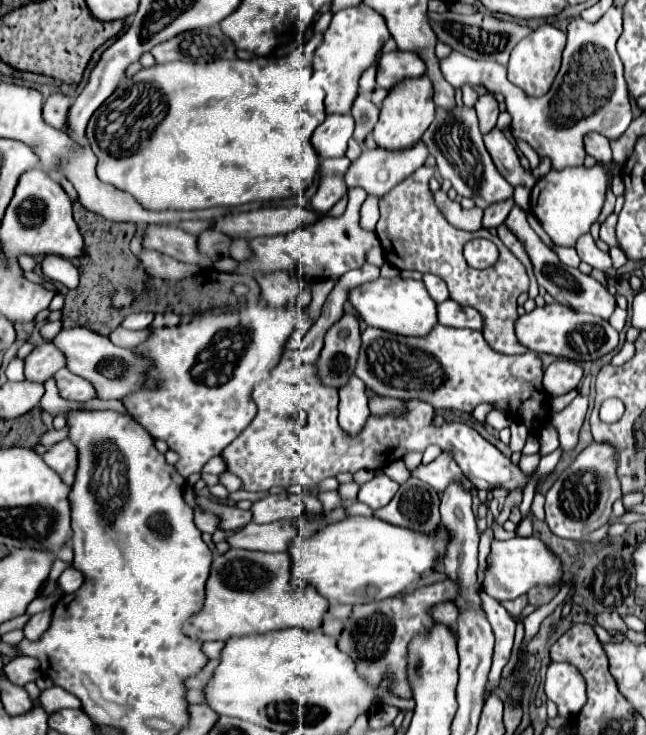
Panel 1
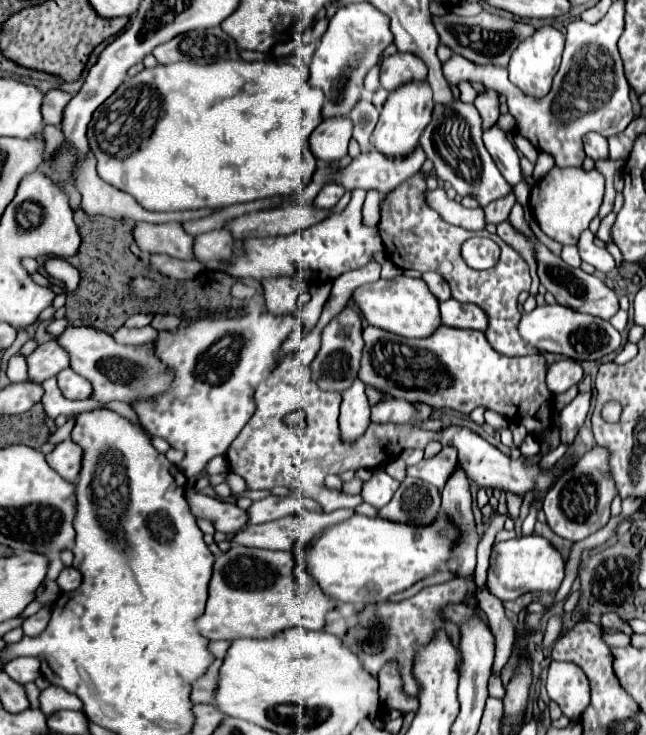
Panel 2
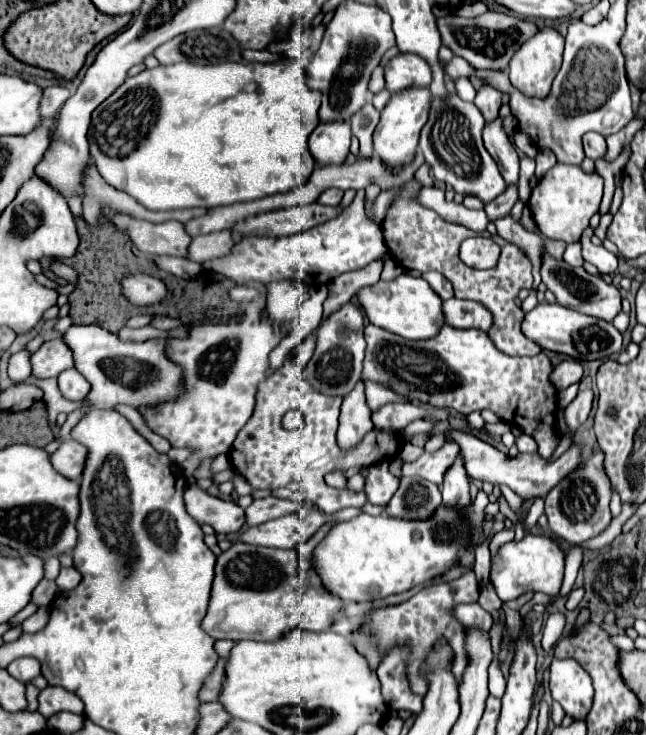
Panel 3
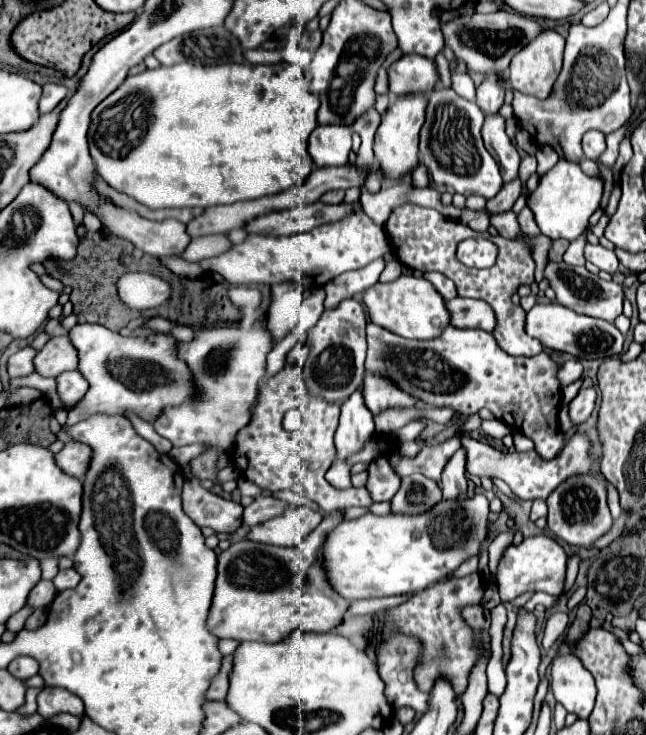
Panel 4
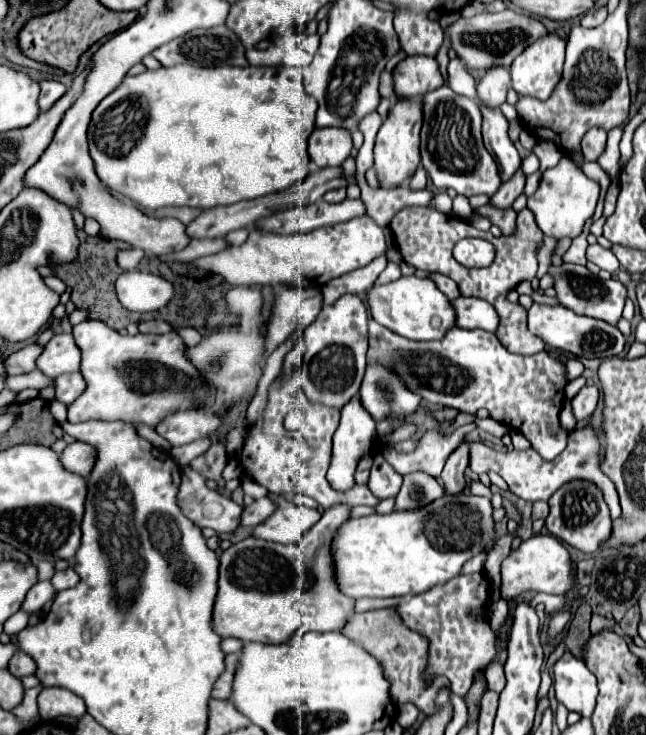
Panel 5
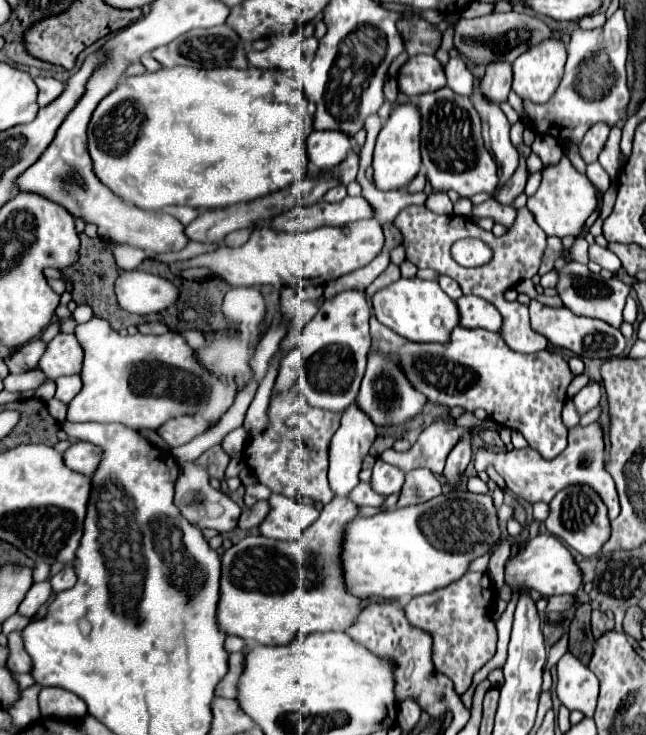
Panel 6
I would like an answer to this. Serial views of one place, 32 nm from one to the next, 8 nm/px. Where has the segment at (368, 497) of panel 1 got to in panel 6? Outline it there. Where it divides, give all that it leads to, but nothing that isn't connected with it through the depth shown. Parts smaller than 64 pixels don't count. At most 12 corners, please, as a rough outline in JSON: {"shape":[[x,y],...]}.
{"shape":[[382,460],[374,464],[372,488],[384,496],[398,492],[406,472]]}

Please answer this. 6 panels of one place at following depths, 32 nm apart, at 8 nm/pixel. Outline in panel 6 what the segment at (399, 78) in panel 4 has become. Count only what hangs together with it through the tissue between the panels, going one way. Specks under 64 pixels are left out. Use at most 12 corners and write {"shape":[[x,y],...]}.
{"shape":[[412,56],[400,70],[400,92],[414,98],[446,86],[442,62]]}

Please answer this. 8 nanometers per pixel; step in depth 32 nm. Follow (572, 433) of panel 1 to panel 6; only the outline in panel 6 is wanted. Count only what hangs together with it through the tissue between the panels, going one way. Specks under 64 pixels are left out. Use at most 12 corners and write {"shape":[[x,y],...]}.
{"shape":[[590,382],[576,396],[580,414],[594,408],[602,398],[602,384]]}

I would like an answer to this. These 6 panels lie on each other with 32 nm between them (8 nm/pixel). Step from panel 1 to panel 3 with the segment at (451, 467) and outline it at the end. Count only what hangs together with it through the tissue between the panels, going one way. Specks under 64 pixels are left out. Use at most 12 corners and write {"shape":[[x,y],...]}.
{"shape":[[446,442],[416,462],[402,464],[402,476],[424,476],[440,486],[459,446]]}

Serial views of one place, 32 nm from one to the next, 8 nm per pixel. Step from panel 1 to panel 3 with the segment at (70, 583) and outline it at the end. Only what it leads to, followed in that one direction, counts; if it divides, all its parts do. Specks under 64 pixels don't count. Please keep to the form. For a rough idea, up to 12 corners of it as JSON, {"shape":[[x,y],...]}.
{"shape":[[62,568],[56,586],[72,590],[82,576],[76,568]]}

